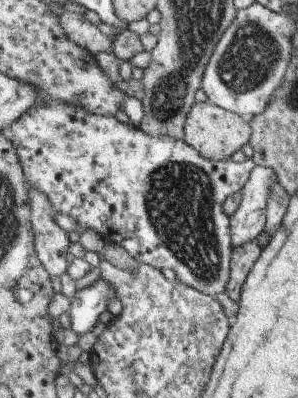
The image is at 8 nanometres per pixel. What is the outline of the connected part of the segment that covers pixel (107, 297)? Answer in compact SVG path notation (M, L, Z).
M100 277L92 285L76 291L68 310L71 328L80 335L91 332L104 311L109 311L109 302L118 299L116 288Z

